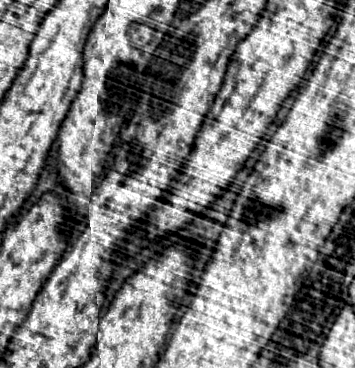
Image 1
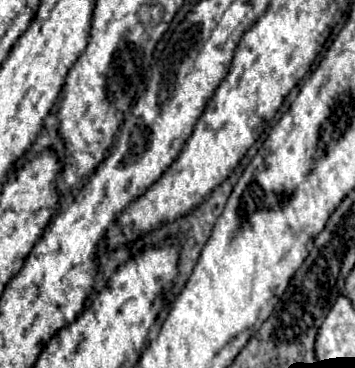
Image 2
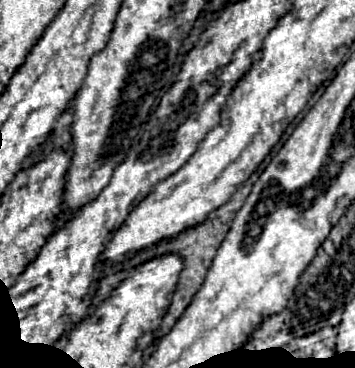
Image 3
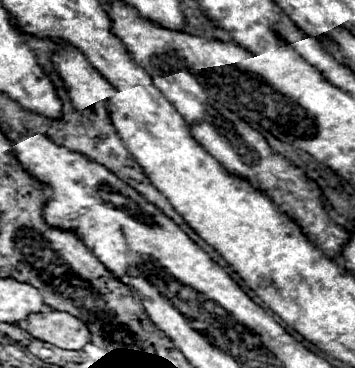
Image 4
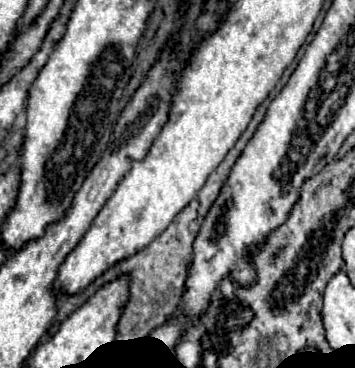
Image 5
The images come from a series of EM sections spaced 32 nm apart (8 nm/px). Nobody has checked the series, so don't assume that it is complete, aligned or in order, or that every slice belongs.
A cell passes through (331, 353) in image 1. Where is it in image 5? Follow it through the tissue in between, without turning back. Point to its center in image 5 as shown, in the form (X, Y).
(345, 308)

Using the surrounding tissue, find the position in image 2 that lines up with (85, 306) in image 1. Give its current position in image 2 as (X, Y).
(82, 258)

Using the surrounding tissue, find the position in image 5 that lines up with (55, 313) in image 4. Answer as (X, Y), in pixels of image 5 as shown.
(343, 260)

